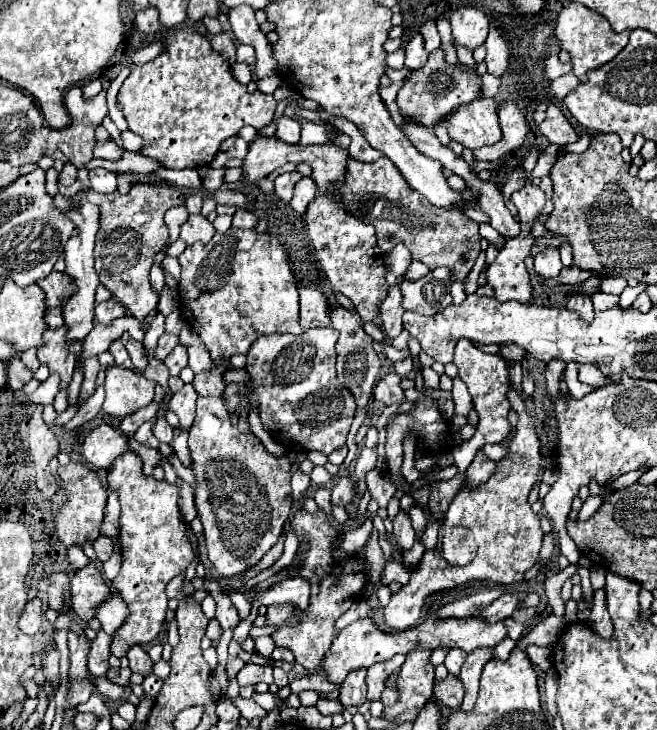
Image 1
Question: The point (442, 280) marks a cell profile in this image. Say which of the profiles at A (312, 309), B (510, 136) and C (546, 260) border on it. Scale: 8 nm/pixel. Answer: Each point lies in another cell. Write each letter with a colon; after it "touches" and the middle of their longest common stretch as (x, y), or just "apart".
A: apart
B: apart
C: apart

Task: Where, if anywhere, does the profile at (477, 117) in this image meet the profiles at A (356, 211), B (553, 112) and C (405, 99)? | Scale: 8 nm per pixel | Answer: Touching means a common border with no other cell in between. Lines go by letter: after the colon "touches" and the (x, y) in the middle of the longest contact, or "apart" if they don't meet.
A: apart
B: apart
C: touches (460, 106)

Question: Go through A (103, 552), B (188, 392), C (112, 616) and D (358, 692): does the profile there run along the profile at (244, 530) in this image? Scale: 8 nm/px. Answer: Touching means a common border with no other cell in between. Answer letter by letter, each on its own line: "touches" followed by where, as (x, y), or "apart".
A: apart
B: touches (194, 404)
C: apart
D: apart

